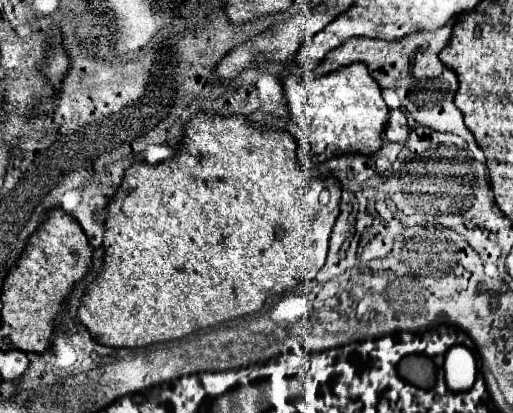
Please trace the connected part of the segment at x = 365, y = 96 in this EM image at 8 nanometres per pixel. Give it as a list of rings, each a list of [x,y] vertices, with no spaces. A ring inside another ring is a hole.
[[[363,63],[341,67],[319,79],[297,79],[287,75],[283,79],[283,91],[291,121],[309,139],[311,151],[307,157],[311,163],[323,163],[339,155],[375,155],[375,151],[379,151],[389,107]]]

